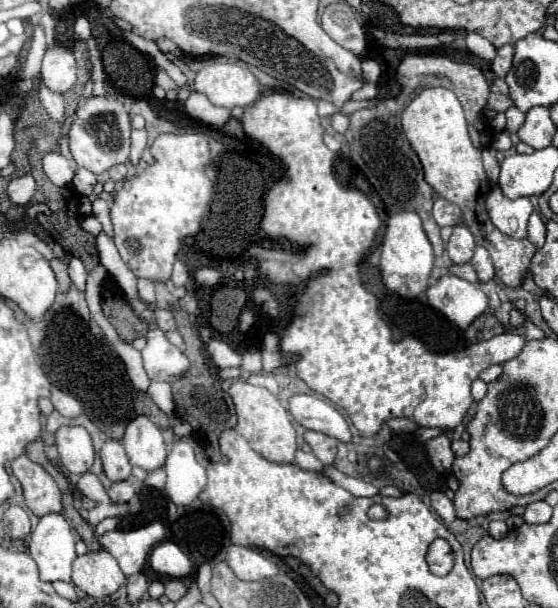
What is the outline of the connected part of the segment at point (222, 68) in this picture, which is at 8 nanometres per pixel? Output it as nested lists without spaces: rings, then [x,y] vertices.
[[[207,55],[205,58],[215,57],[215,63],[208,63],[208,66],[201,68],[193,80],[193,90],[195,92],[201,92],[209,98],[211,104],[215,106],[223,106],[223,108],[235,108],[235,106],[249,106],[257,100],[259,96],[259,82],[257,78],[241,64],[235,64],[235,62],[229,62],[226,57],[219,55]]]

